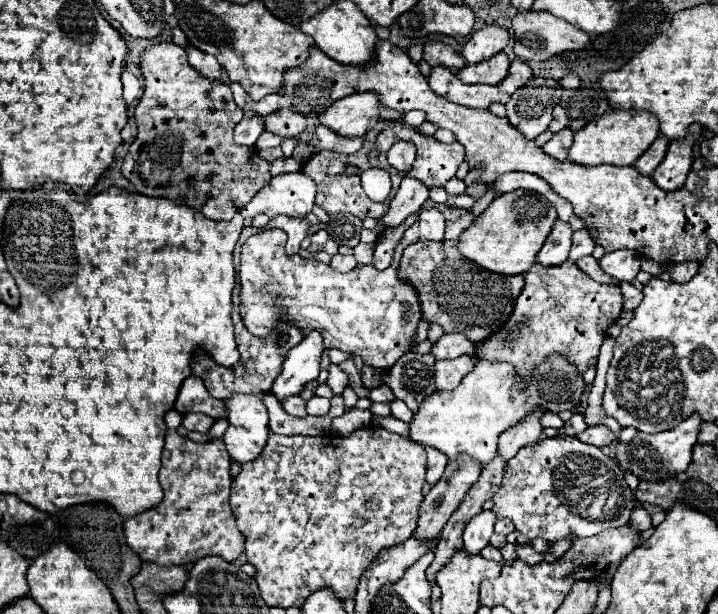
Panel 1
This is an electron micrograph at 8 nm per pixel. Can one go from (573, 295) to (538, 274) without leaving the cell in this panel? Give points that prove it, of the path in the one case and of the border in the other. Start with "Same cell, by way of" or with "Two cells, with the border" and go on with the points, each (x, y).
Same cell, by way of (558, 286)

